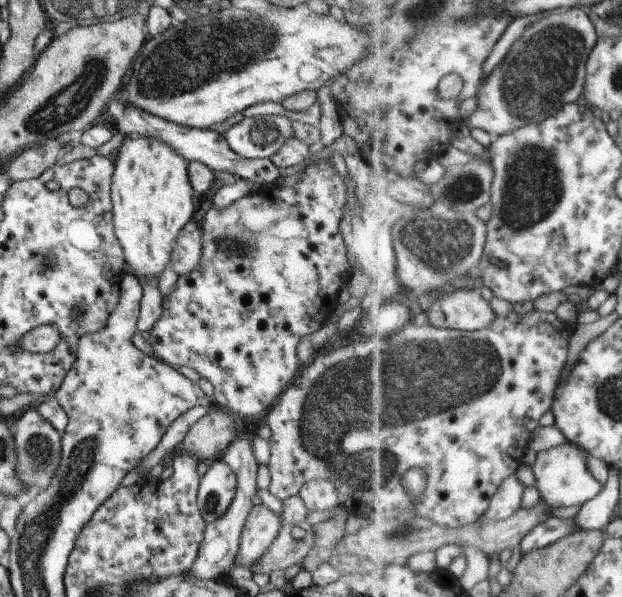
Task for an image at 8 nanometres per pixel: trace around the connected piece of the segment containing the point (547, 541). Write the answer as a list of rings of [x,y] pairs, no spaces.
[[[557,517],[548,518],[523,538],[520,544],[521,552],[528,553],[541,550],[563,539],[564,536],[569,536],[569,534],[577,531],[579,531],[579,526],[577,526],[577,522],[573,520],[573,517],[565,520]]]

